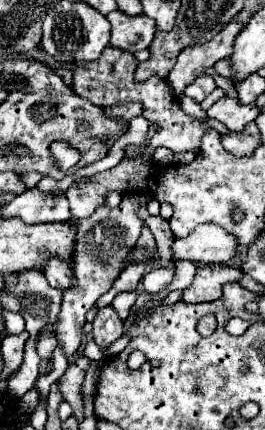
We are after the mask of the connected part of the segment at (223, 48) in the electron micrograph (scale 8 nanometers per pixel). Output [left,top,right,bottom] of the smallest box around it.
[166,20,242,98]

